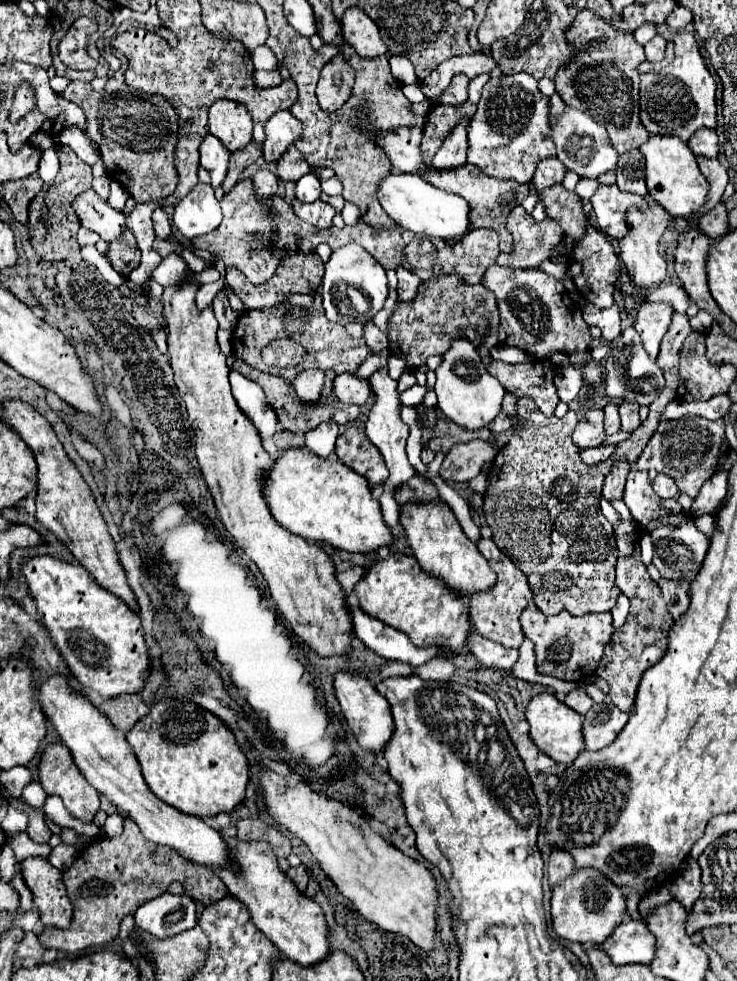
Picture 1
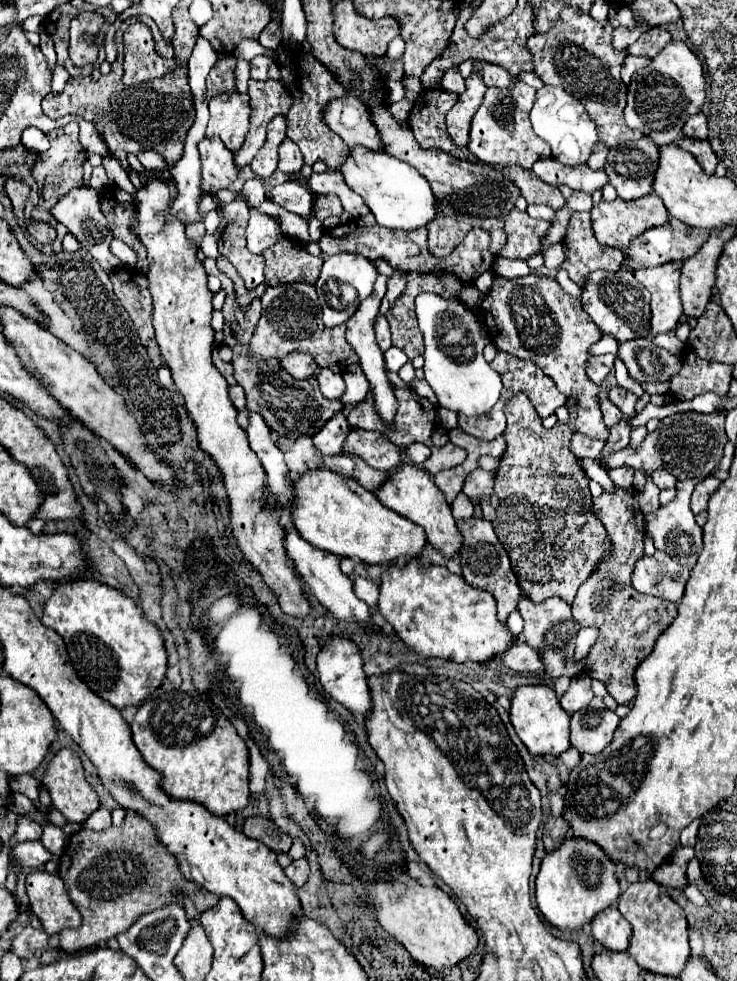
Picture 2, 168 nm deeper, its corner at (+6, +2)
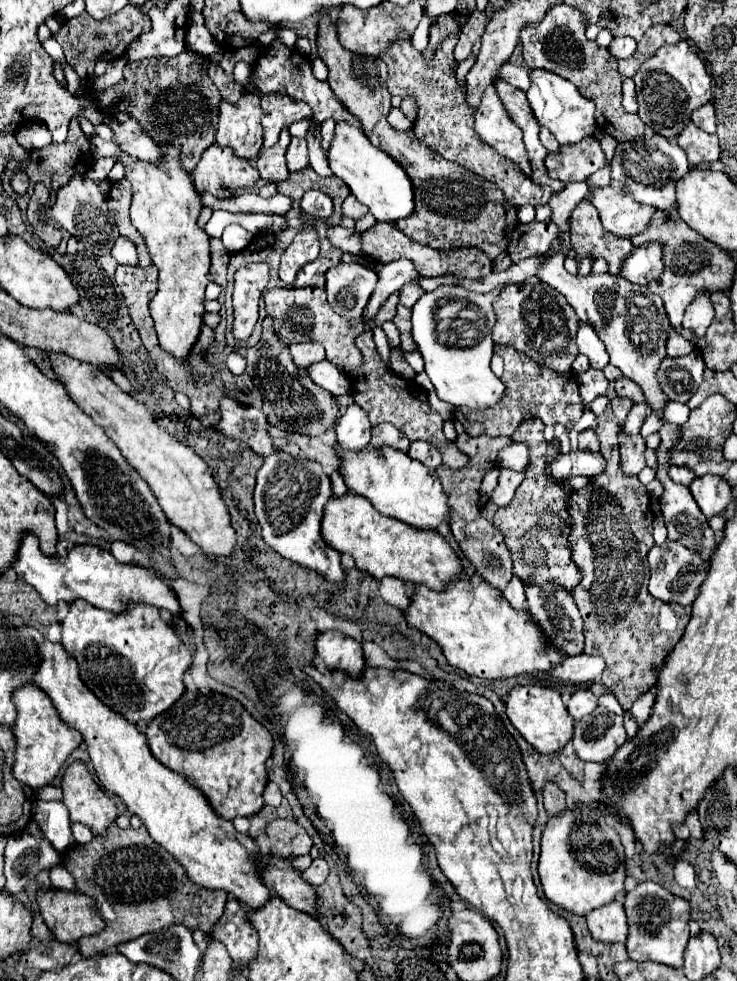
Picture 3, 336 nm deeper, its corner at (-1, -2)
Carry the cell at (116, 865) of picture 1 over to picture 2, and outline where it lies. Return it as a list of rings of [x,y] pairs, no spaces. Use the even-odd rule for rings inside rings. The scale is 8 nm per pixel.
[[[128,810],[124,826],[112,826],[100,832],[86,828],[74,832],[60,856],[58,874],[82,914],[82,926],[78,930],[62,930],[58,934],[64,952],[80,952],[126,932],[140,916],[176,902],[174,892],[186,894],[198,912],[214,908],[220,900],[180,874],[176,858],[158,842],[154,828],[132,810]]]

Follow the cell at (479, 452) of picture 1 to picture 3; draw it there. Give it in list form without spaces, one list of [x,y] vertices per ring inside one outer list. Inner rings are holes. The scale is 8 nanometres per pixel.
[[[371,330],[363,332],[363,336],[359,336],[359,340],[355,340],[355,344],[363,352],[363,364],[349,376],[349,380],[351,380],[351,390],[355,396],[355,402],[369,414],[371,426],[391,422],[409,440],[425,440],[425,442],[433,444],[443,456],[443,466],[453,468],[453,470],[465,468],[469,464],[469,456],[459,452],[459,448],[453,442],[445,440],[443,428],[441,428],[443,418],[437,416],[437,412],[431,410],[431,406],[427,404],[427,390],[421,388],[413,380],[405,380],[405,378],[393,374],[391,368],[385,366],[385,362],[381,360],[381,356],[375,348]]]

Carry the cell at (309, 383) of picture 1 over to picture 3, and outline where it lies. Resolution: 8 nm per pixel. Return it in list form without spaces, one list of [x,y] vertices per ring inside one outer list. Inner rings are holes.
[[[303,342],[303,344],[293,344],[291,346],[291,356],[297,368],[309,368],[311,364],[317,364],[325,360],[325,352],[321,344],[315,342]]]

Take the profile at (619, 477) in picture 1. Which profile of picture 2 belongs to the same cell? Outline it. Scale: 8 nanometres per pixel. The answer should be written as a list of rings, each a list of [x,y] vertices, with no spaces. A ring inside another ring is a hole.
[[[624,416],[620,422],[616,422],[612,428],[610,428],[610,438],[604,446],[604,454],[612,454],[620,448],[626,448],[628,442],[630,442],[630,416]]]

